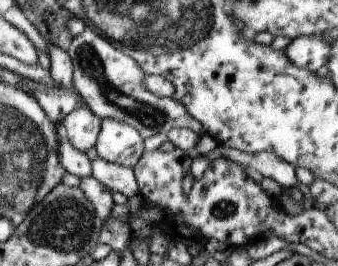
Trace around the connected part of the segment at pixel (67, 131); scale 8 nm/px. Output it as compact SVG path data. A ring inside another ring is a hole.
M77 107L65 117L63 134L73 148L86 153L97 142L101 122L91 109Z

